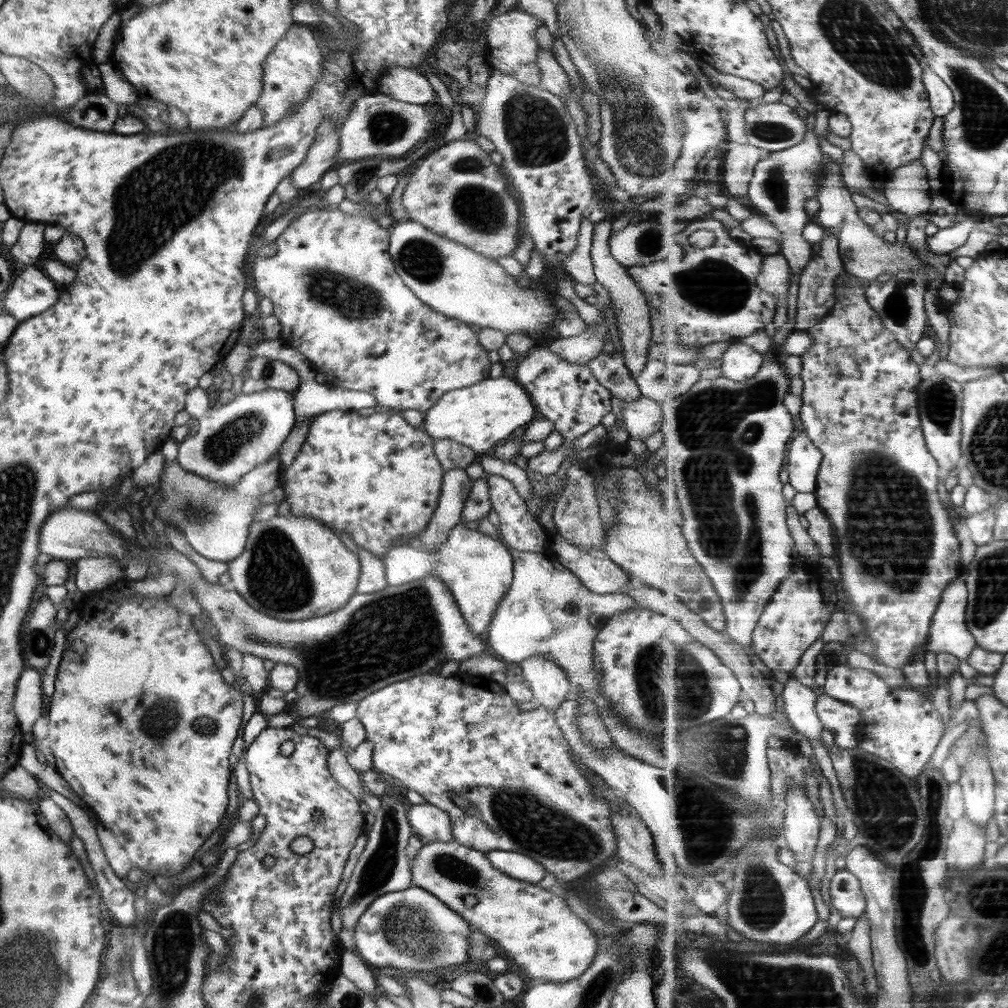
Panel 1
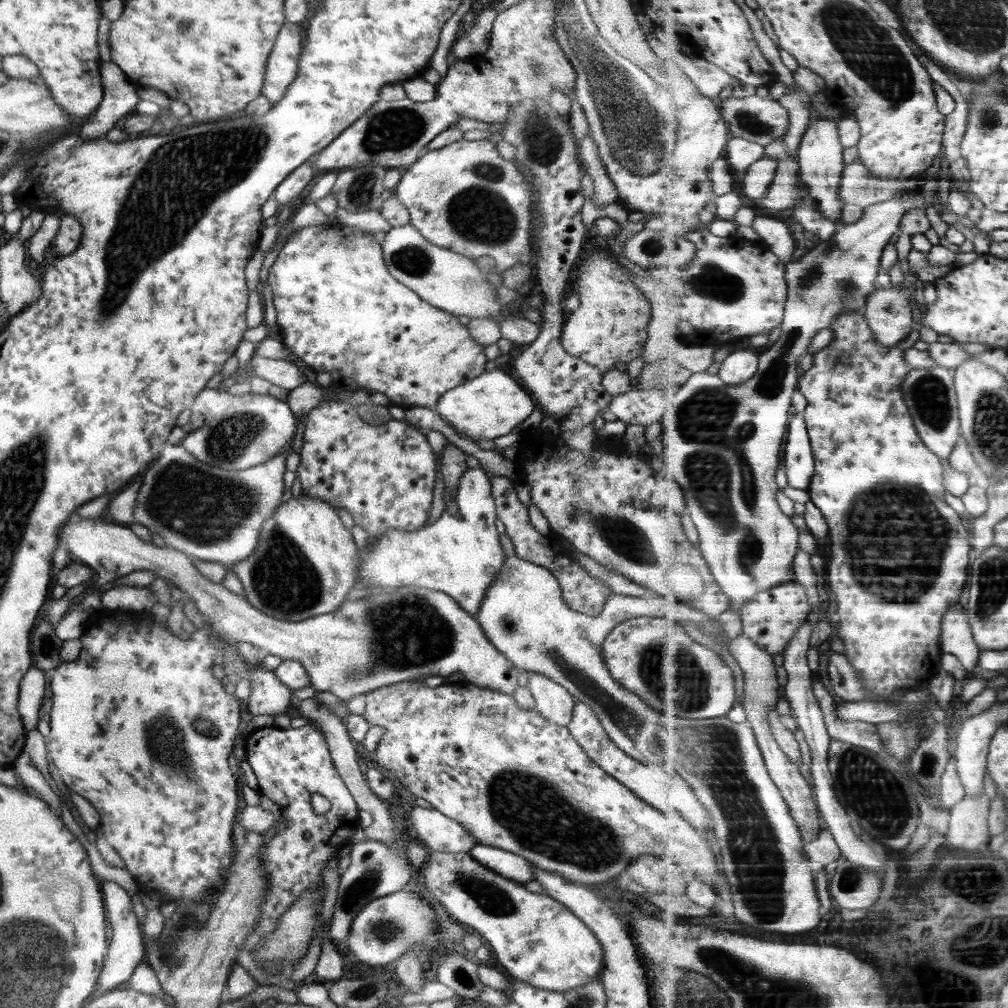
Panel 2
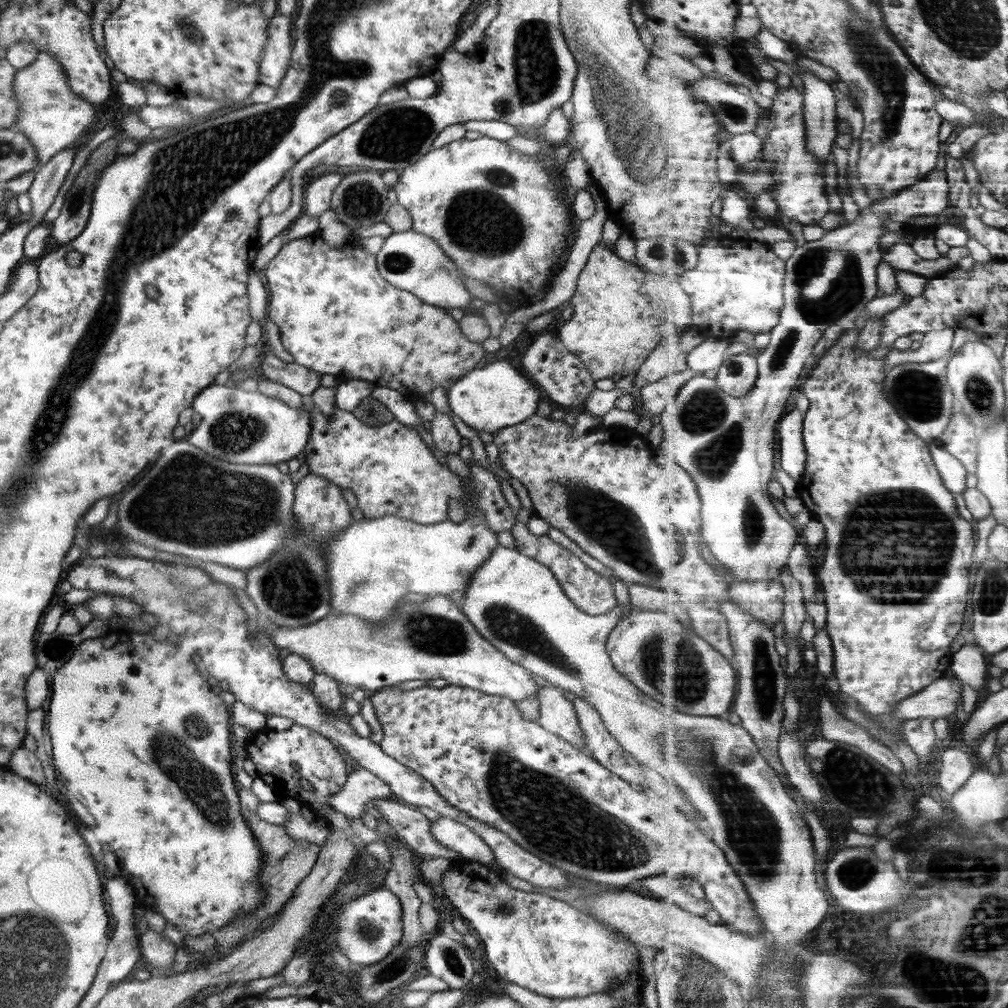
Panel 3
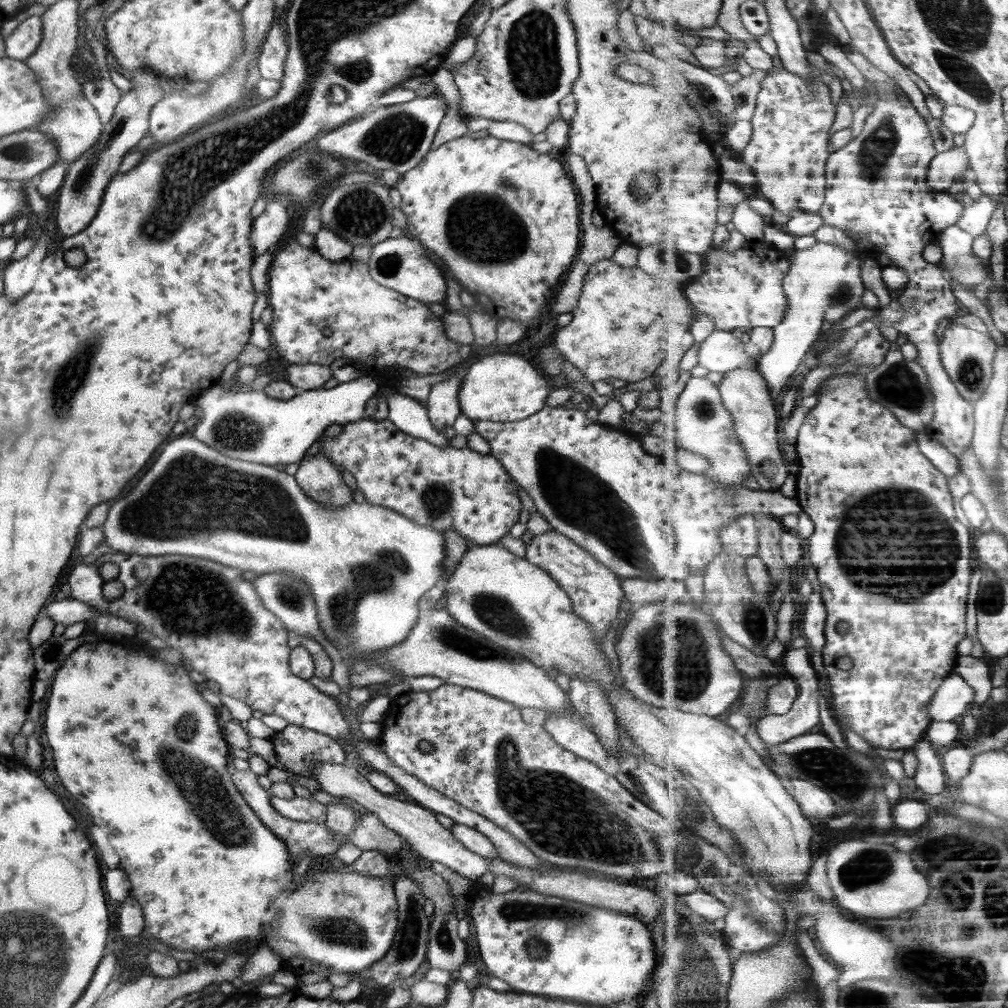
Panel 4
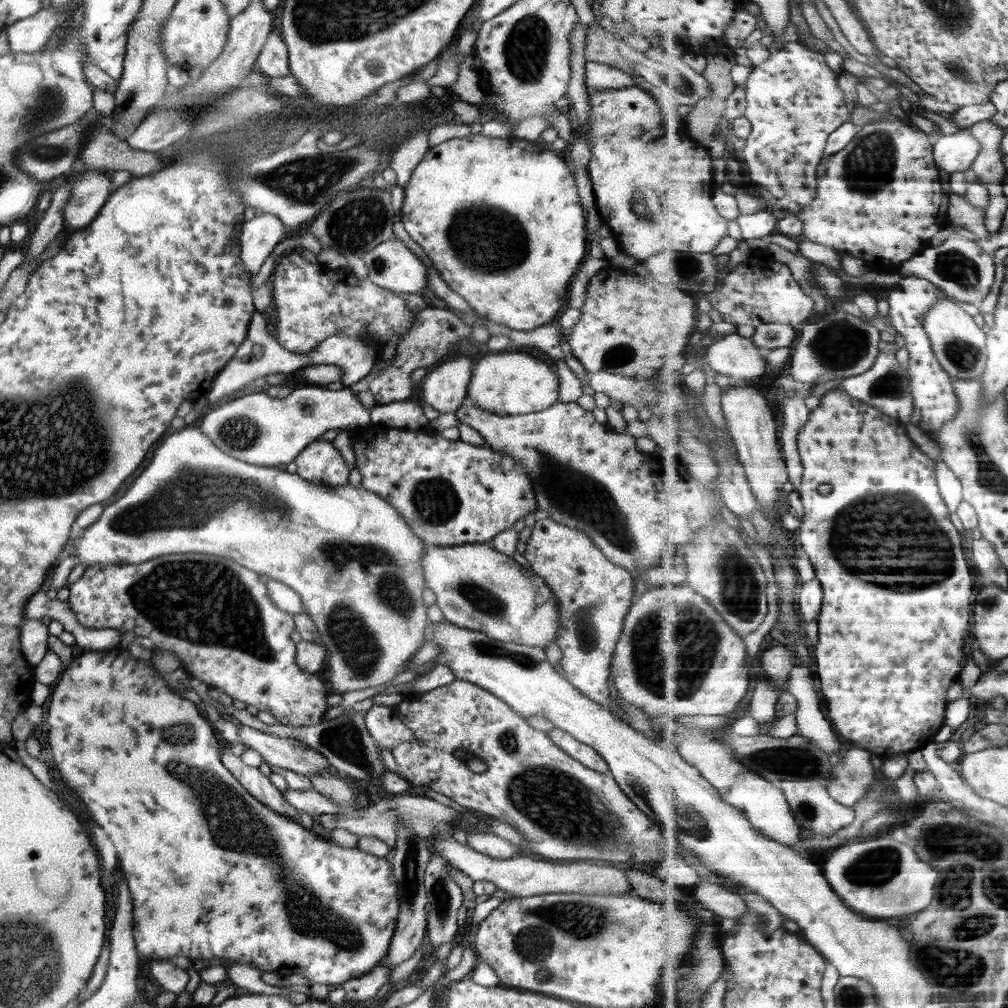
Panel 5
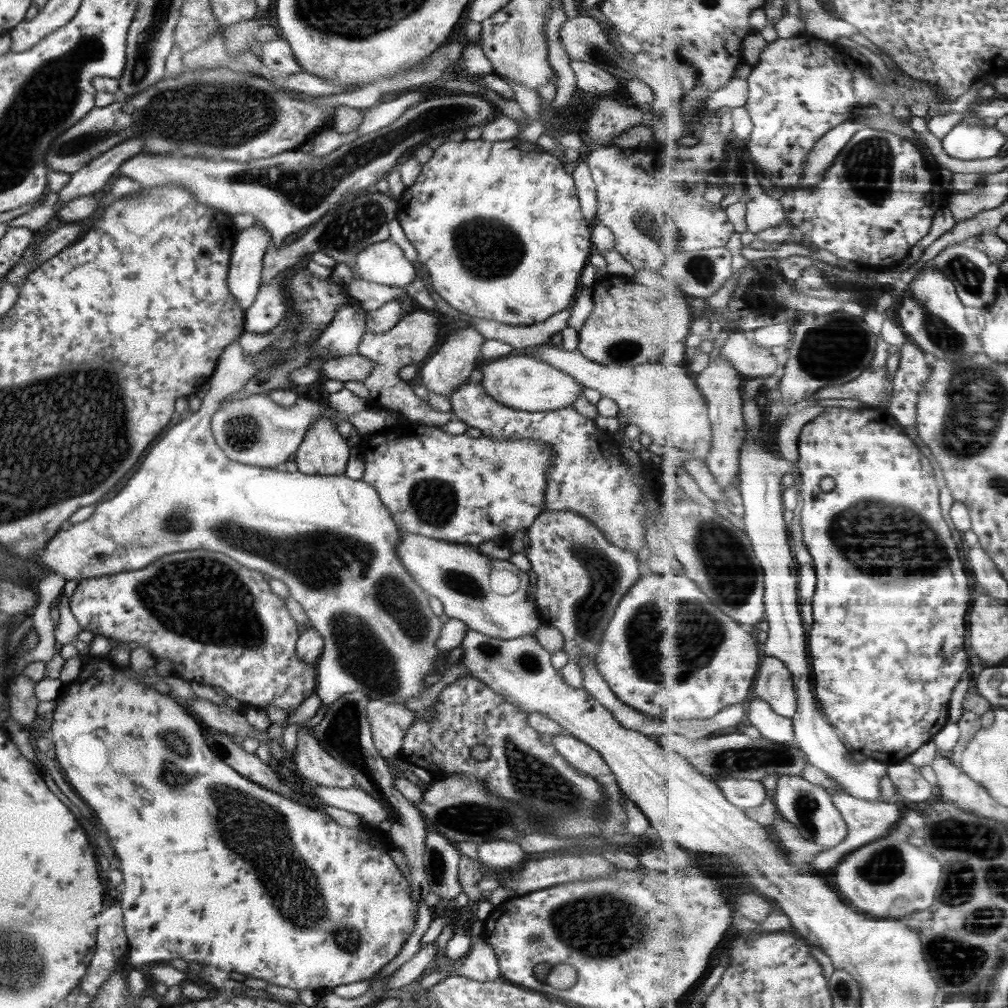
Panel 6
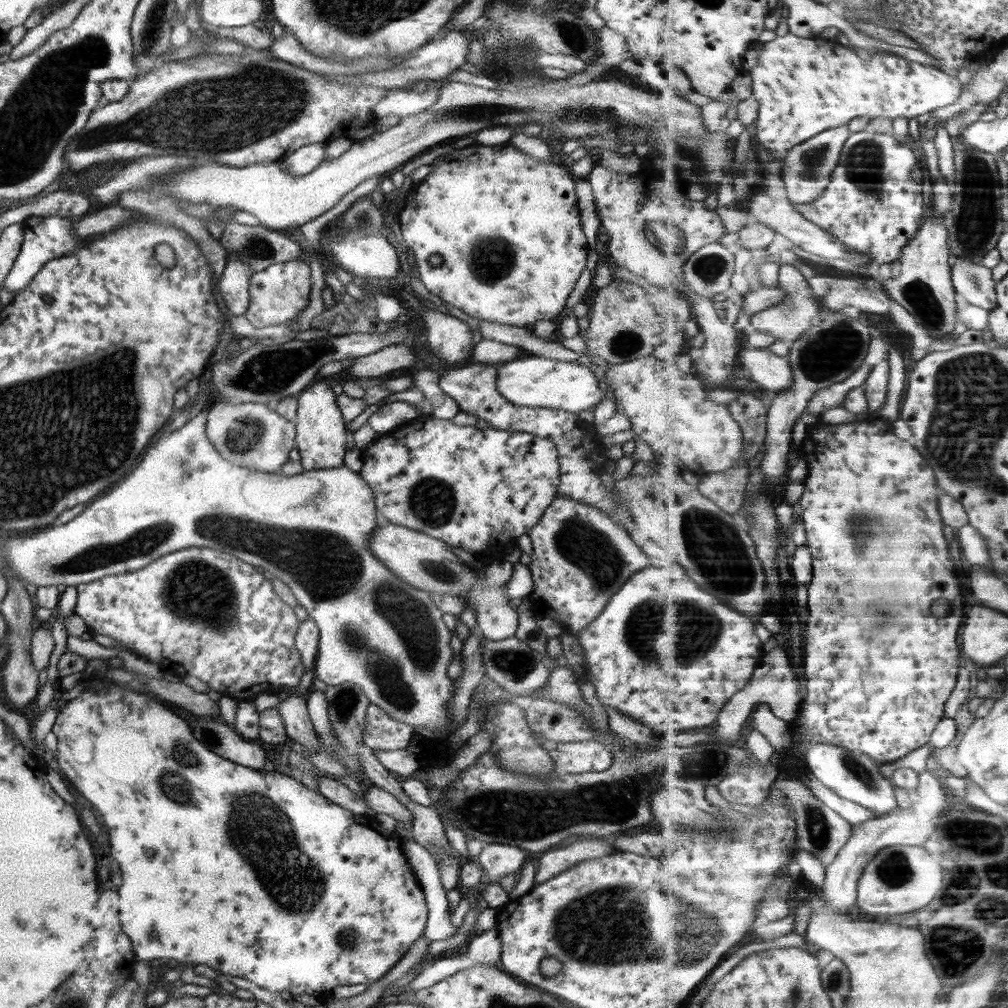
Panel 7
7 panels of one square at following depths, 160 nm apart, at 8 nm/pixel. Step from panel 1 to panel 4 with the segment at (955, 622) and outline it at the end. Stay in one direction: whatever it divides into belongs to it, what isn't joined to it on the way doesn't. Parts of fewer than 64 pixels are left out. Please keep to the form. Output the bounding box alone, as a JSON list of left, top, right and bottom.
[956,656,994,707]

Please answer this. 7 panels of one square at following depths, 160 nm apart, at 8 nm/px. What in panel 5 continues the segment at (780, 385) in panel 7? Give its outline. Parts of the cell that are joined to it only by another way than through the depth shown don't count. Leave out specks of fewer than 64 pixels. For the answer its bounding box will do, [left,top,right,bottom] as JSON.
[704,332,768,381]

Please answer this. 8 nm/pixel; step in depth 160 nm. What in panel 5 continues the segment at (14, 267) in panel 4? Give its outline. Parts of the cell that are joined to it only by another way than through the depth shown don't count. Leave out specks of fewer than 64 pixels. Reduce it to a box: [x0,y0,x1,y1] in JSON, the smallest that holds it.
[25,184,72,260]

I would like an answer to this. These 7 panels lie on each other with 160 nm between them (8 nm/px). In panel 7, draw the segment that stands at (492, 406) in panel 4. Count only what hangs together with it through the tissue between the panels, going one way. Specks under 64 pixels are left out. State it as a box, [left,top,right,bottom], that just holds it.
[496,354,603,415]

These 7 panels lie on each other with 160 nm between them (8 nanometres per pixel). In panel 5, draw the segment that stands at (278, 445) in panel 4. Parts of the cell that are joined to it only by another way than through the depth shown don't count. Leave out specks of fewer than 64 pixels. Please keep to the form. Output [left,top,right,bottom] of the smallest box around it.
[200,384,372,467]

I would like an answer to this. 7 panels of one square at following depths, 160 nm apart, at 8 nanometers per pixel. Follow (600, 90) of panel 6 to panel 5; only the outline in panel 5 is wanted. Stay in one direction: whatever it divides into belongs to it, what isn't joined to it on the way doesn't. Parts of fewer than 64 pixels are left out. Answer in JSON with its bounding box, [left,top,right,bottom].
[585,61,635,90]

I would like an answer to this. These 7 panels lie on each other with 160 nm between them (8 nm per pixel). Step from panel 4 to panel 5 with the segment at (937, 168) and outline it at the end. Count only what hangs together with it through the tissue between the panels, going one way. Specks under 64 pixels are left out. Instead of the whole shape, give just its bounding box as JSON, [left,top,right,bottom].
[935,129,982,175]

